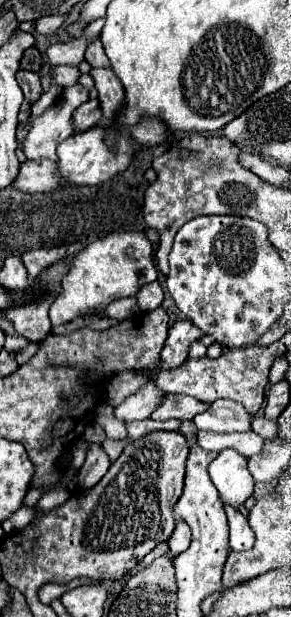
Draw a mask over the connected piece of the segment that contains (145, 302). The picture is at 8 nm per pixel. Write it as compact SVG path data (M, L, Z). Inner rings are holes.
M155 280L151 284L143 284L139 288L139 294L137 294L137 300L139 300L139 308L143 312L151 312L153 308L157 308L161 302L163 302L163 290L161 290L161 284Z

